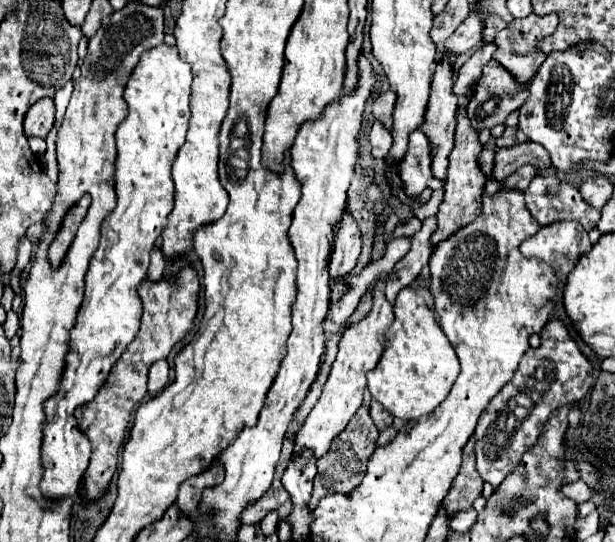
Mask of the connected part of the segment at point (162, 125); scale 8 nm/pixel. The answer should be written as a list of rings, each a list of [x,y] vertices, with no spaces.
[[[157,45],[143,53],[125,87],[129,113],[119,125],[115,193],[117,207],[101,223],[101,241],[91,257],[85,275],[85,299],[77,313],[77,323],[69,335],[69,353],[59,379],[59,389],[45,403],[41,463],[41,493],[49,499],[73,497],[81,477],[89,467],[91,441],[79,429],[75,407],[93,399],[101,383],[107,379],[113,363],[123,355],[125,347],[139,331],[143,305],[137,295],[141,281],[149,269],[149,257],[157,237],[161,235],[167,215],[173,209],[171,165],[179,147],[185,143],[189,125],[191,71],[181,61],[175,47]]]

